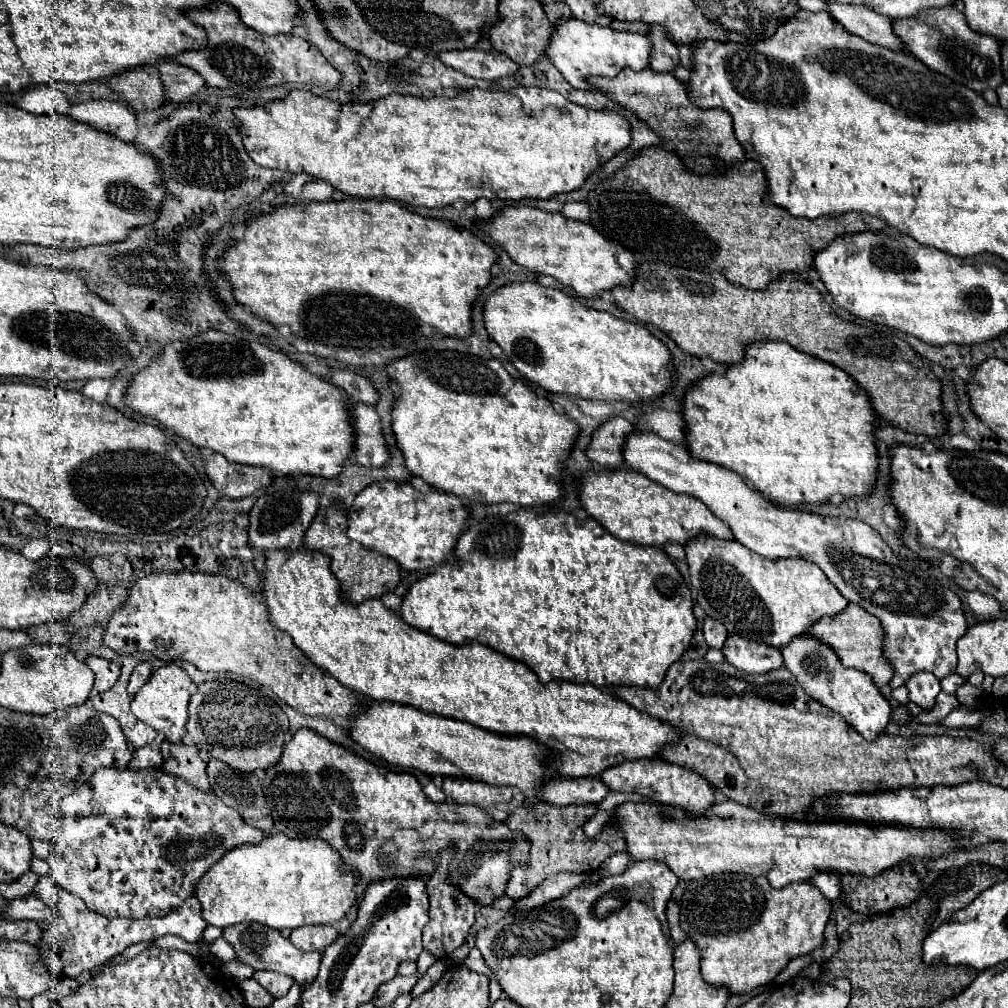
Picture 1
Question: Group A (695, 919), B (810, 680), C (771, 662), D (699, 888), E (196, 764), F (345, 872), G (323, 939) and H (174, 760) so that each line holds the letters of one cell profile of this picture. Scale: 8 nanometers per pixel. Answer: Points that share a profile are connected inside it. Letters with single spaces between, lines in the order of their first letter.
A D
B
C
E H
F
G

